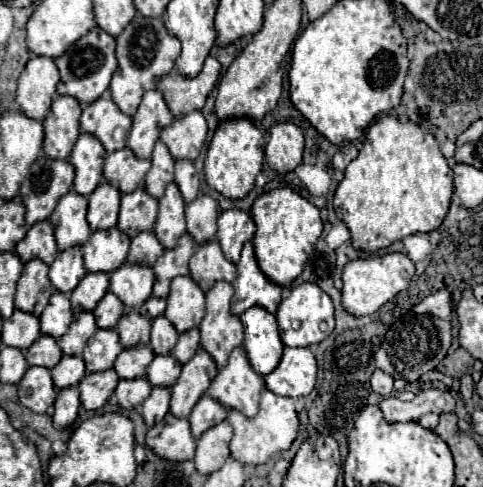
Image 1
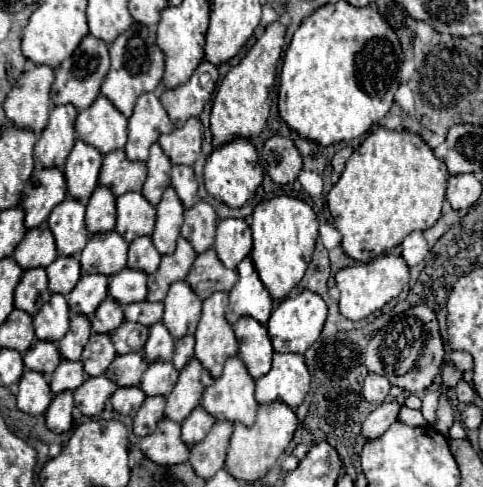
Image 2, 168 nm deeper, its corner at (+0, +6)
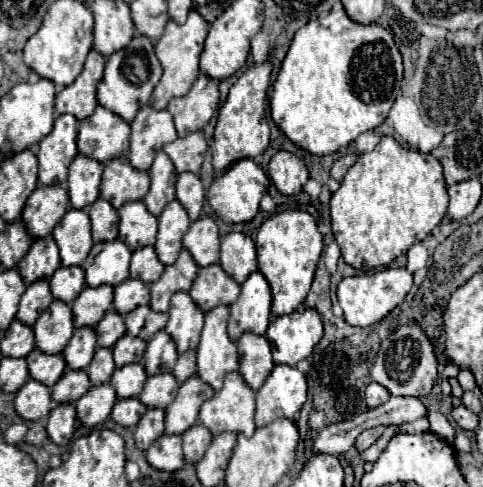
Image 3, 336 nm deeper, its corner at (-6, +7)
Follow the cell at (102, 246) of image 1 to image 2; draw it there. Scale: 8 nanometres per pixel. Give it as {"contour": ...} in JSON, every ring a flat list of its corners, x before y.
{"contour":[[118,232,94,234,80,254,82,274,118,274,126,268,128,244]]}

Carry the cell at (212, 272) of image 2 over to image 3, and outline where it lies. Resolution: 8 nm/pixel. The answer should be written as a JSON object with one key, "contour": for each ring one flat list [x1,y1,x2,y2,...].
{"contour":[[216,263,198,269,196,281,188,293,202,311,208,311,220,303,232,305,240,295,240,285]]}

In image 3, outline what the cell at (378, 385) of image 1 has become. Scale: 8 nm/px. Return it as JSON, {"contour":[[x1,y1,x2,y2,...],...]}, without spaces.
{"contour":[[372,381,372,383,366,387,366,403,368,403,370,409,386,403,388,397,390,397,390,391,388,391,384,385,376,383,376,381]]}

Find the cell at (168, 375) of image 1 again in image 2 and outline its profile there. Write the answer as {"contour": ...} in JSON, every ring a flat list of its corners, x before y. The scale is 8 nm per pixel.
{"contour":[[152,362,142,374,142,392,146,396,168,396,178,380,178,370,172,362]]}

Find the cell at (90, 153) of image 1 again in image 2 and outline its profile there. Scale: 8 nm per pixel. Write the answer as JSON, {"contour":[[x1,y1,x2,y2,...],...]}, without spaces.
{"contour":[[76,140,64,168,68,194,74,200,88,202,90,194,98,186,98,172,102,166,102,154,82,140]]}

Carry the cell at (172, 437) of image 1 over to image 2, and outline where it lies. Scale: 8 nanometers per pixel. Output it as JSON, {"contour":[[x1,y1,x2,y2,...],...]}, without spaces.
{"contour":[[160,420,158,428,140,440,140,450,148,460,160,466,174,466,188,460,188,446,180,438,180,424]]}

